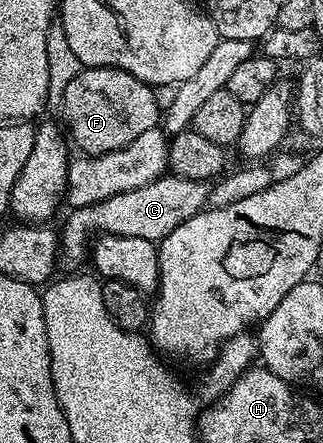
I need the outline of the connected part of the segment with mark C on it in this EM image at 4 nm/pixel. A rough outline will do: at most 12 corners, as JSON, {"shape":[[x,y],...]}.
{"shape":[[165,175],[72,209],[58,233],[85,260],[91,229],[163,241],[208,205],[209,186]]}

